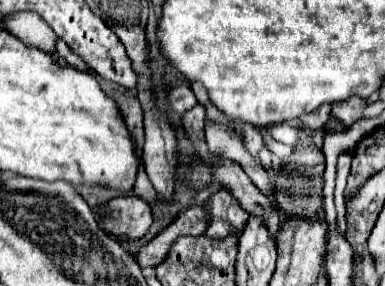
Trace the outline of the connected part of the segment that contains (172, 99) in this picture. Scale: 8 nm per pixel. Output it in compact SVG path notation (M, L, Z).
M185 82L185 84L181 84L181 86L173 88L173 90L169 90L167 102L169 102L169 108L171 108L171 112L181 116L183 112L191 110L191 108L197 104L197 98L195 98L195 94L191 92L189 84Z

